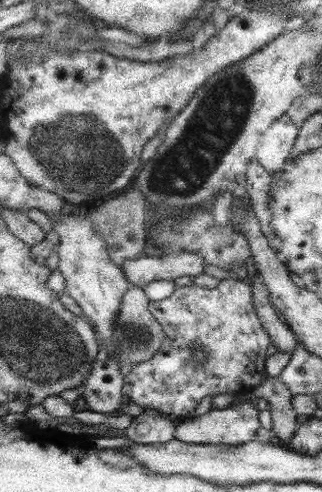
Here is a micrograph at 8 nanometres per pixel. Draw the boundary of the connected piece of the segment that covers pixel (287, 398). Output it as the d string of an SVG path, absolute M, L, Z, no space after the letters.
M269 377L260 387L240 393L236 402L244 402L253 398L263 399L274 414L274 433L277 441L291 446L291 440L300 429L299 413L294 405L296 394L292 388L279 377Z

